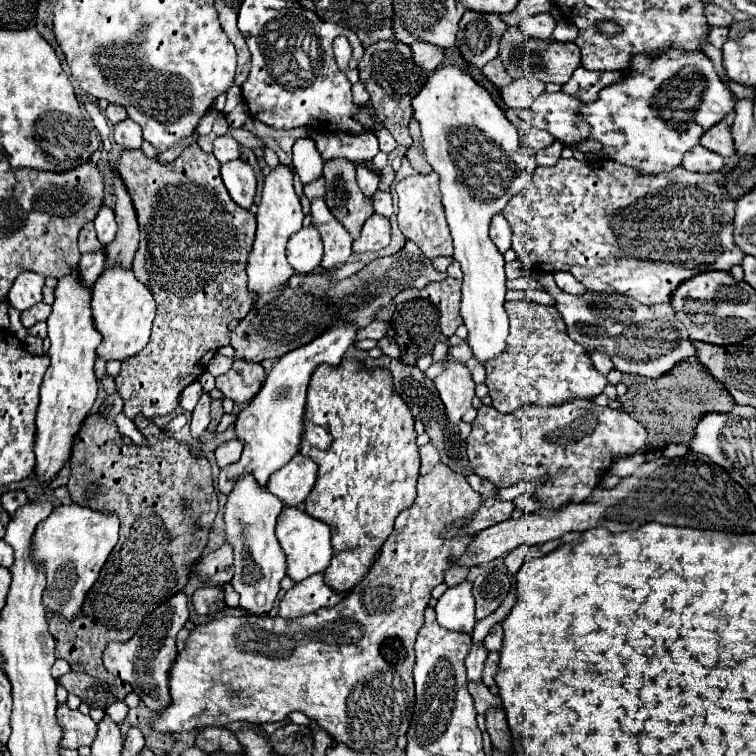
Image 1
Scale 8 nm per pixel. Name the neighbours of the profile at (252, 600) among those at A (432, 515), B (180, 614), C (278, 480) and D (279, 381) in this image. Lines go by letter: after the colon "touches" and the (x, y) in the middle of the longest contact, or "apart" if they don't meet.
A: touches (257, 614)
B: apart
C: touches (275, 495)
D: touches (248, 473)

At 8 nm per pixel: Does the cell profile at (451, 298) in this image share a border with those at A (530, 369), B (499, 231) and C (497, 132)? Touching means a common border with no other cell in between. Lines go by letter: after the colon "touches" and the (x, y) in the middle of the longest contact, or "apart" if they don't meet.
A: apart
B: apart
C: touches (460, 302)

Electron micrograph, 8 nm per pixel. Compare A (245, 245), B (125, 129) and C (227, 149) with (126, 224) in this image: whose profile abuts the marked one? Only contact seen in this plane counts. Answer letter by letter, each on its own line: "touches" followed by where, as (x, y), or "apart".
A: touches (135, 212)
B: apart
C: apart

